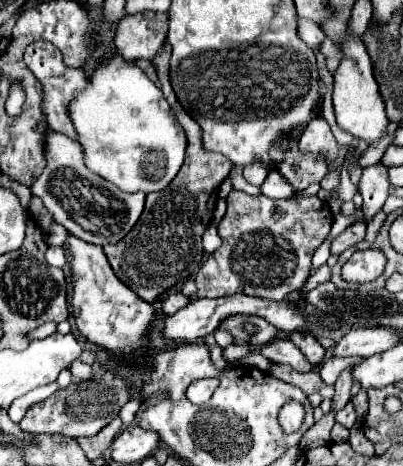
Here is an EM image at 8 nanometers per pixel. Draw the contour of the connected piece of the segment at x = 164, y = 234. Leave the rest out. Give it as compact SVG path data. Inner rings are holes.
M165 45L163 51L153 59L153 65L157 69L163 95L167 103L173 107L177 121L181 123L187 135L185 163L167 189L147 195L145 211L141 213L139 223L135 223L135 227L119 243L103 247L115 275L147 303L153 303L161 293L197 275L203 257L201 235L211 223L215 201L219 195L217 187L227 179L233 167L233 163L221 153L215 155L203 149L201 127L197 125L197 121L193 121L193 117L185 113L169 83L169 57L171 57L171 47Z

